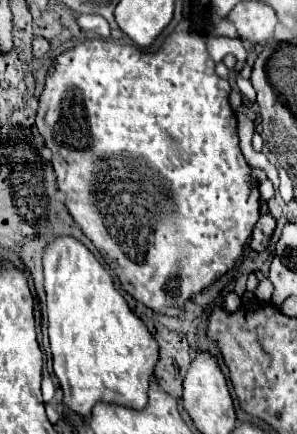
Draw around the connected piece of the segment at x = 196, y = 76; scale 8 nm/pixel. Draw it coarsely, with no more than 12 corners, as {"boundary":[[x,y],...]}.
{"boundary":[[186,21],[56,57],[66,207],[178,317],[260,215],[230,85]]}

